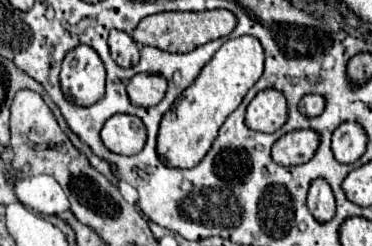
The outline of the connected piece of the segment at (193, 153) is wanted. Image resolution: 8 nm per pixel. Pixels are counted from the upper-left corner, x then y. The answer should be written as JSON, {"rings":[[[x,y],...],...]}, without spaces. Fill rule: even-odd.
{"rings":[[[253,35],[229,39],[219,47],[219,51],[211,57],[211,61],[201,69],[199,77],[177,97],[175,105],[161,119],[157,137],[157,155],[165,165],[185,169],[195,167],[205,157],[223,121],[239,107],[243,95],[261,77],[263,59],[265,59],[263,45]]]}

